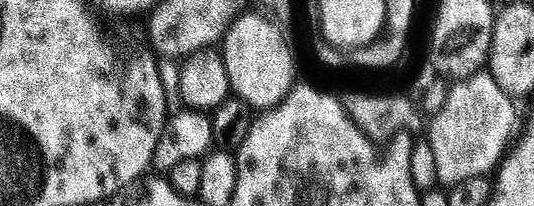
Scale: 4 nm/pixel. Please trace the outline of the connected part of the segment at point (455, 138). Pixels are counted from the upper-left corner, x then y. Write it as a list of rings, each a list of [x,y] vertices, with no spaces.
[[[490,73],[458,80],[450,88],[444,108],[430,120],[429,142],[436,155],[440,184],[454,185],[469,181],[469,177],[490,176],[502,164],[513,143],[515,107],[516,100],[497,85]]]

